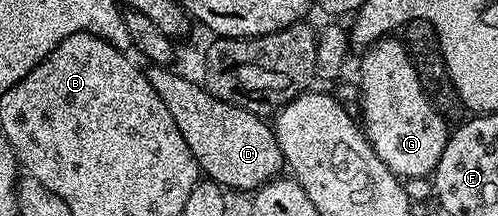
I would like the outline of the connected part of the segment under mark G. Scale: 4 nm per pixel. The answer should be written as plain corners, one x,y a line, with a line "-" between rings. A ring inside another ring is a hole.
383,36
379,38
377,42
373,42
371,46
365,47
363,54
366,55
362,58
362,118
360,114
360,125
365,133
366,139
372,144
376,156
380,156
380,160
384,160
386,167
392,171
393,174
397,174
399,179
425,178
433,175
436,164
440,160
440,152
444,152
444,144
448,137
448,122
436,107
430,103
430,97
426,94
425,88
422,87
422,78
418,75
418,70
410,58
409,49
407,49
401,41
399,42
400,43
394,39
394,36

